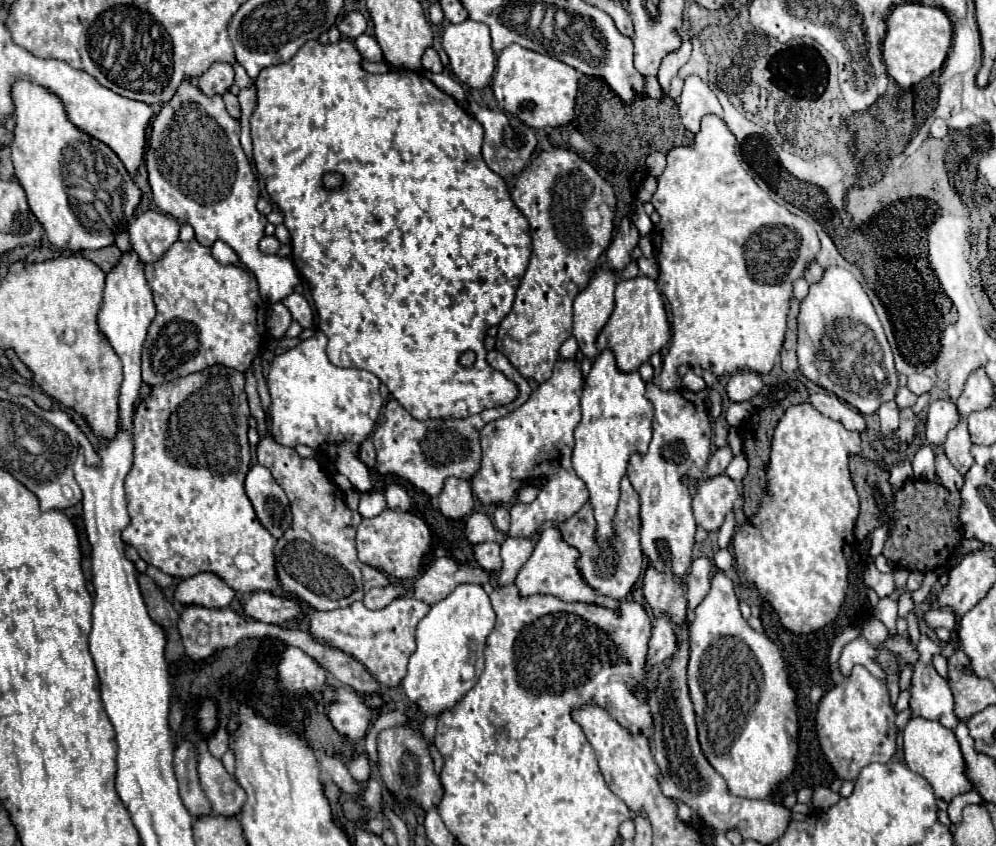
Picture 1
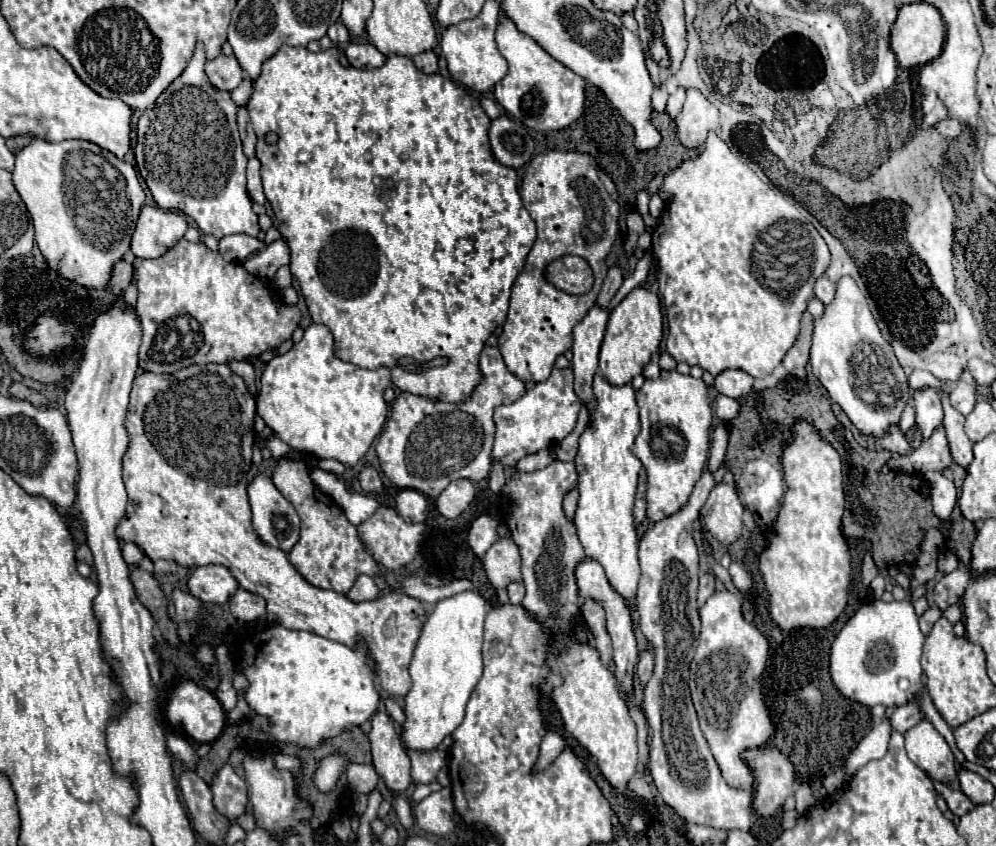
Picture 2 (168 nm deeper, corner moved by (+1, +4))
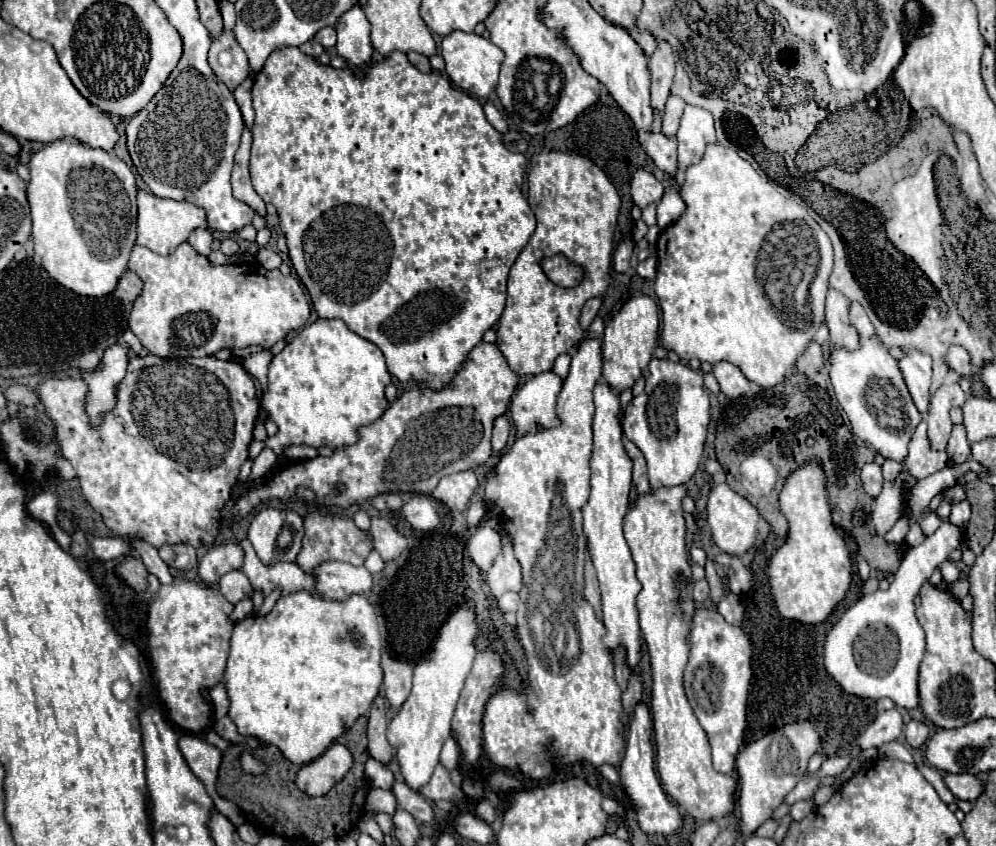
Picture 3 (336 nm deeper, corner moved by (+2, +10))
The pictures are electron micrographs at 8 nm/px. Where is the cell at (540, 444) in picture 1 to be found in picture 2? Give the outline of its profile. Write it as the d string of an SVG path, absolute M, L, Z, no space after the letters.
M554 368L546 382L536 384L520 400L508 406L498 406L494 410L496 438L494 438L492 458L502 462L504 466L514 468L518 460L528 454L536 454L544 448L556 448L556 444L574 430L578 412L582 408L580 398L574 394L572 382L574 382L574 374L570 368L566 370Z

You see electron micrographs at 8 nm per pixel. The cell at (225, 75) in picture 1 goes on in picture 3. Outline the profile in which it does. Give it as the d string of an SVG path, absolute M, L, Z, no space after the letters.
M223 30L223 34L211 44L209 66L229 90L235 90L247 78L249 62L241 46L235 42L233 32Z

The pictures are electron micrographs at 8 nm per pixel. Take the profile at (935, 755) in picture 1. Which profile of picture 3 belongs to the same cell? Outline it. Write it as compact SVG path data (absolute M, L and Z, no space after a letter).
M911 720L907 726L905 726L905 740L911 748L921 748L929 738L929 728L927 724L923 722L917 722L917 720Z

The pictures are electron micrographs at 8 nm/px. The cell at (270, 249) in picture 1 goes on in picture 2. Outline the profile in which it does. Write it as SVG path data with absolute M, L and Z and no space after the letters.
M234 234L220 240L220 254L226 262L242 262L254 252L258 252L264 246L264 242L246 236L246 234Z

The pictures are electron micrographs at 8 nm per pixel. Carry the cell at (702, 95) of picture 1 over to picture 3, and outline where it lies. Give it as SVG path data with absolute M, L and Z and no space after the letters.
M687 104L675 138L677 138L679 166L687 168L691 164L697 164L703 158L707 144L715 142L713 114L699 106Z

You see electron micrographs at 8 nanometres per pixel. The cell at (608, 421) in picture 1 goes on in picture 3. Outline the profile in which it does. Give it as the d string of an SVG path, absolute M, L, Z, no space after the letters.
M597 382L595 386L595 420L593 420L593 458L591 458L591 496L581 508L583 512L583 532L587 540L587 550L591 554L593 566L597 570L601 598L603 598L603 624L607 628L605 648L611 652L617 646L627 648L627 664L635 668L641 660L641 634L639 634L639 612L635 598L641 584L635 576L635 562L631 550L623 536L623 522L629 512L629 494L633 486L633 462L623 446L623 426L621 426L621 402L617 392L607 382Z

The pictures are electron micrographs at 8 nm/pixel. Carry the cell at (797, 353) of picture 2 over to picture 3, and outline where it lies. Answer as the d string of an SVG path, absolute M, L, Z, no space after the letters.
M809 344L807 350L799 356L797 360L797 370L803 372L803 374L811 374L811 372L817 372L821 366L823 366L823 348L819 344Z

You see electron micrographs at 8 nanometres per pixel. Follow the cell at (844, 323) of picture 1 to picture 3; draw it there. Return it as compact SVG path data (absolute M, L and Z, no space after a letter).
M859 302L849 304L849 322L857 330L859 348L847 350L839 346L831 346L829 378L835 390L835 396L841 408L845 410L845 414L849 416L855 436L859 436L863 442L873 446L885 458L905 460L907 444L913 436L915 426L921 422L923 416L915 408L909 396L909 390L897 360L889 354L885 346L877 346L879 336L873 330L873 324Z

